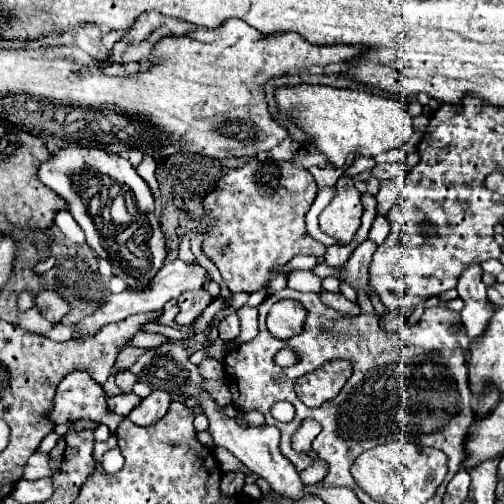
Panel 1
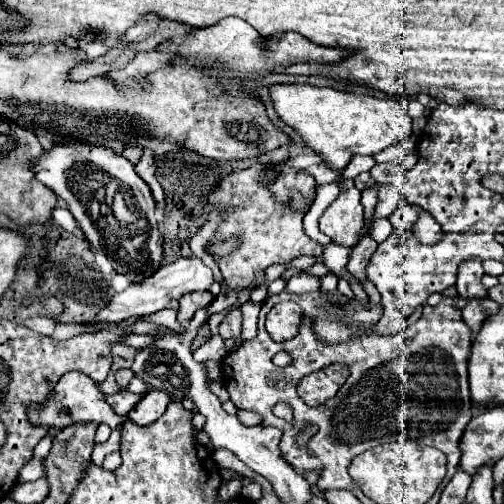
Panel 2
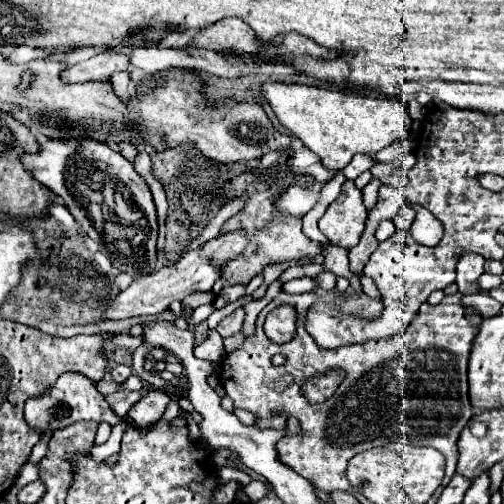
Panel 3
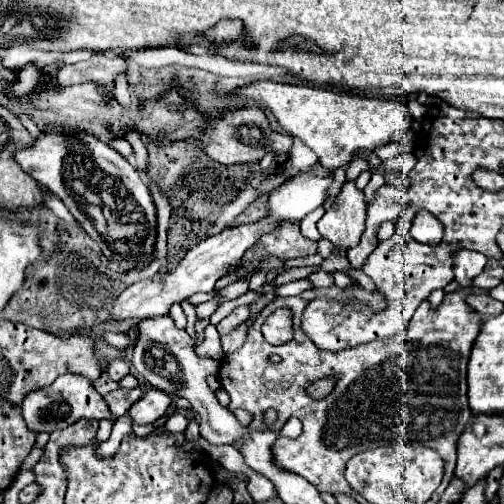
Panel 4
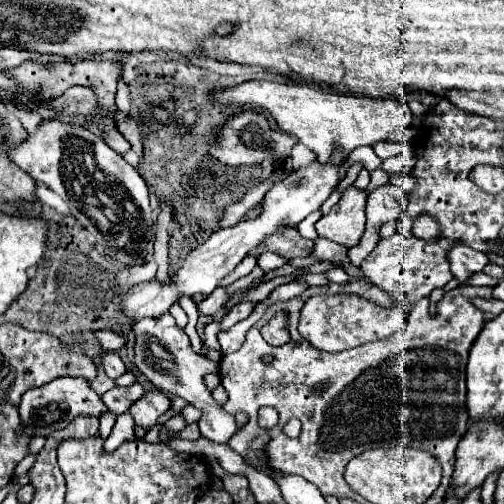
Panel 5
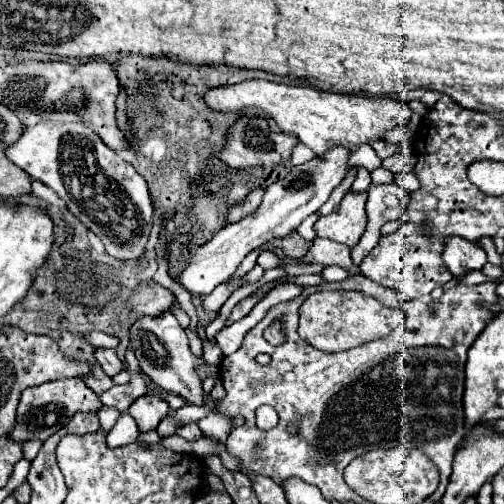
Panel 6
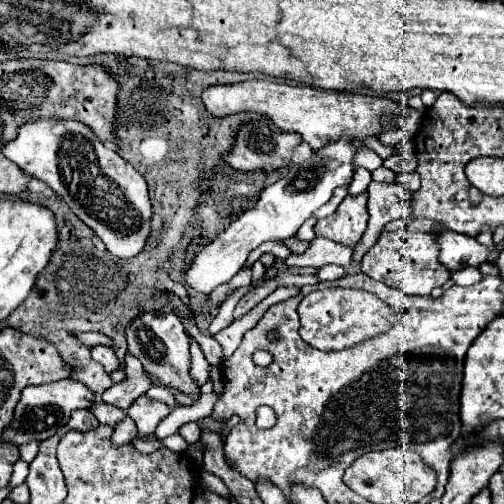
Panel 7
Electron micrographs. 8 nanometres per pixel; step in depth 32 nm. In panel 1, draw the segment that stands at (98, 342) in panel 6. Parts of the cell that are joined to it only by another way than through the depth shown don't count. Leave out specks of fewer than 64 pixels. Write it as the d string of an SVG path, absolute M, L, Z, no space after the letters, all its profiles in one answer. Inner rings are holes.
M140 332L140 336L136 336L136 340L132 342L138 348L156 348L160 344L166 344L168 338L164 334L150 334L150 332Z

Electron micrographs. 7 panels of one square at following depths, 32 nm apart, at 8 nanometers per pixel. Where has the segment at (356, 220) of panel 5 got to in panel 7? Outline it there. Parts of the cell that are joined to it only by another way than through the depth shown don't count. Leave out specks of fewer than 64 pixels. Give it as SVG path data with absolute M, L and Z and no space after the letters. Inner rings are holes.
M366 192L358 196L348 194L332 216L320 218L316 222L314 226L316 236L324 236L324 238L330 238L334 242L354 248L366 230L366 222L368 222L366 200L368 200Z

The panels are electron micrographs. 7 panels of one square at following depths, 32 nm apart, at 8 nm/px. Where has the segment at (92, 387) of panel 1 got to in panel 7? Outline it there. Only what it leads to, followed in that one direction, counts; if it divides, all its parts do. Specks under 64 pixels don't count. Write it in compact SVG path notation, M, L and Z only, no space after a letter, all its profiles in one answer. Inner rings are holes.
M72 378L50 382L50 384L40 384L40 386L28 386L22 390L22 398L16 406L14 420L4 430L2 440L20 446L20 444L36 440L36 428L38 428L38 442L42 442L54 436L62 426L66 426L74 410L88 410L94 402L96 402L94 392L90 392L82 382L72 380Z

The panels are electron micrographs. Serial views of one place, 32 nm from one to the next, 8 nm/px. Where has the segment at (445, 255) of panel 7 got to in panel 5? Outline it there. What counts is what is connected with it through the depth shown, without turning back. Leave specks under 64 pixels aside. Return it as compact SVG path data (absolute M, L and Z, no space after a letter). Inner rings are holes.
M456 244L450 252L448 252L448 260L450 260L450 268L452 274L458 278L460 284L466 284L466 280L480 272L486 266L486 254L484 252L476 252L464 244Z

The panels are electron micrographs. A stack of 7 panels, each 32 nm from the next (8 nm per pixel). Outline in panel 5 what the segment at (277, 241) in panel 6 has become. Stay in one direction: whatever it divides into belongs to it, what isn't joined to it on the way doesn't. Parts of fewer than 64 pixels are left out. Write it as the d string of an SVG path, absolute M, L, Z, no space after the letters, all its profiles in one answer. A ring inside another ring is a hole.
M284 228L282 234L268 236L264 242L260 242L256 248L248 252L248 256L258 258L262 252L274 252L282 258L296 258L296 256L308 256L314 252L314 242L300 236L298 228Z

